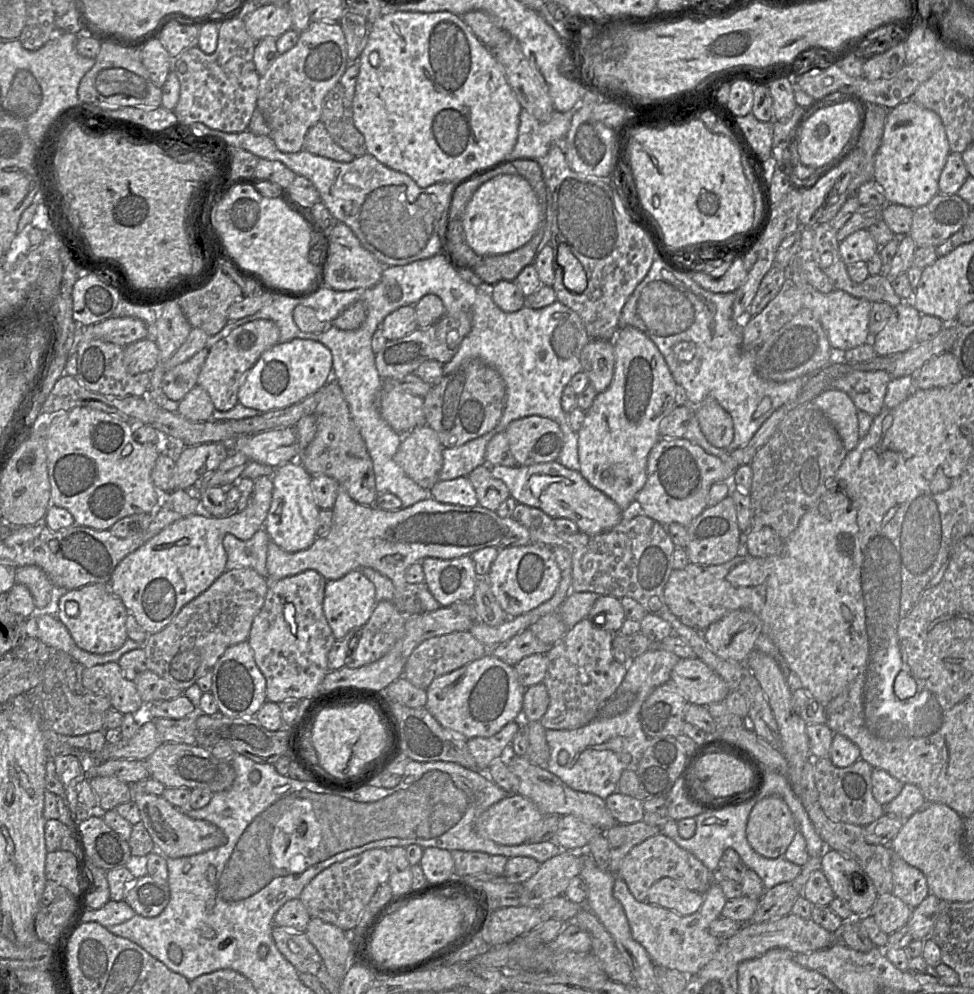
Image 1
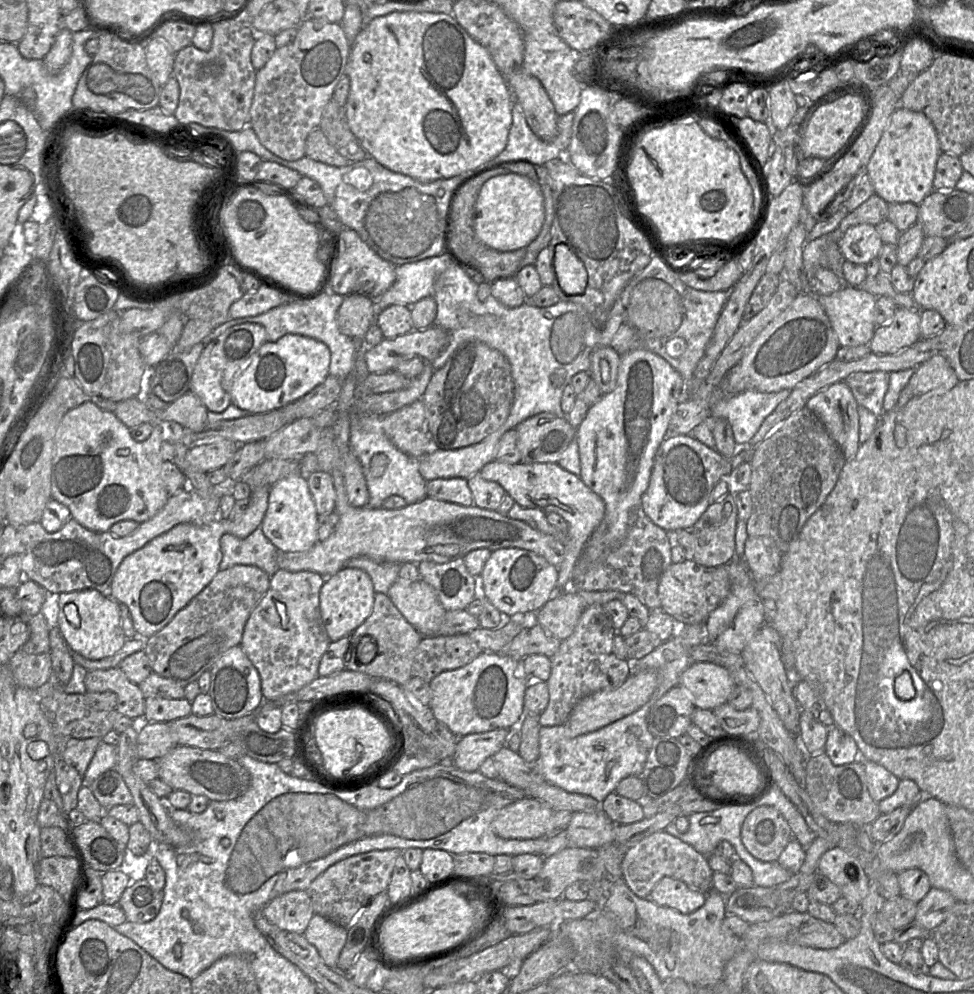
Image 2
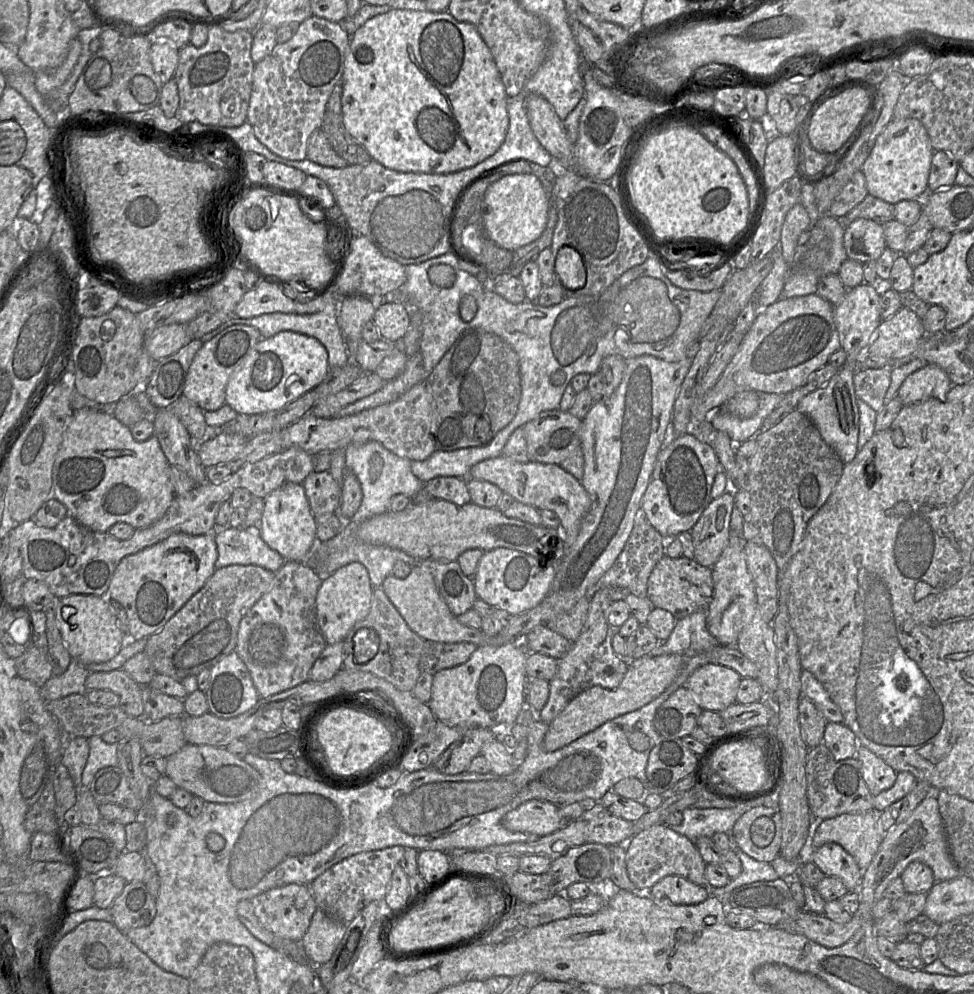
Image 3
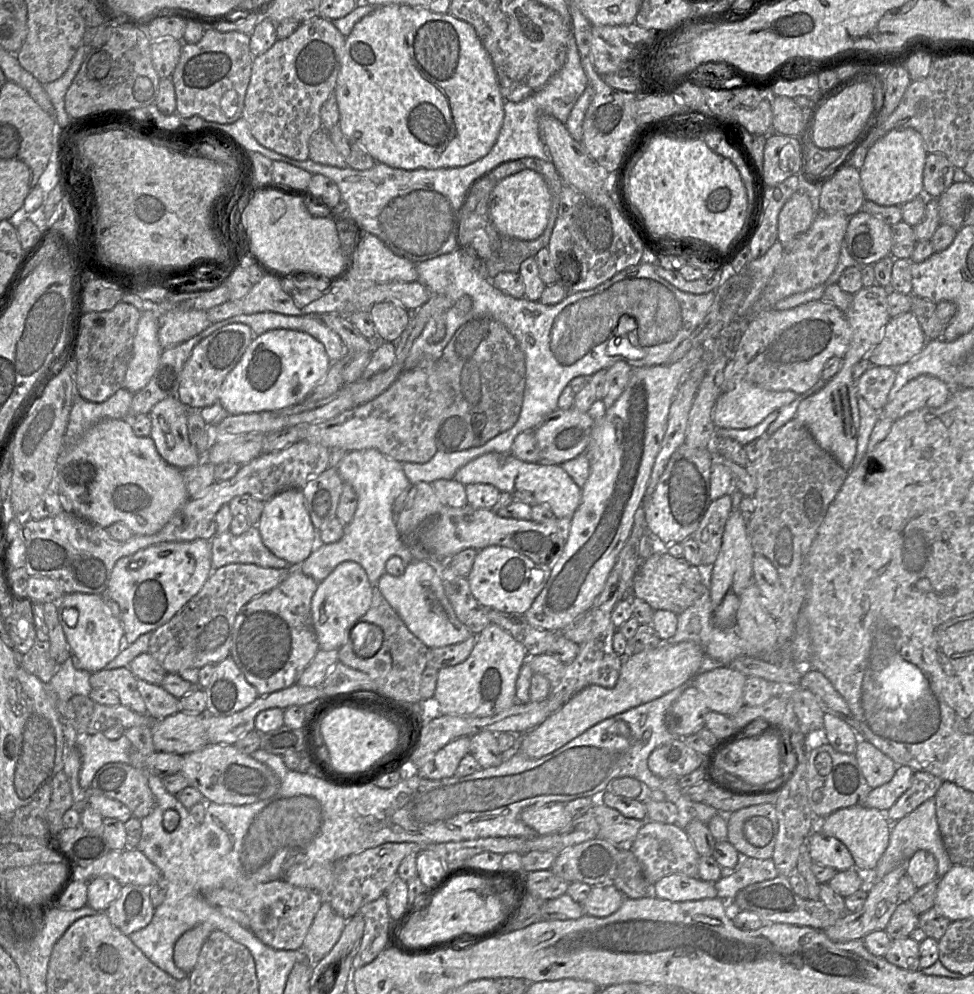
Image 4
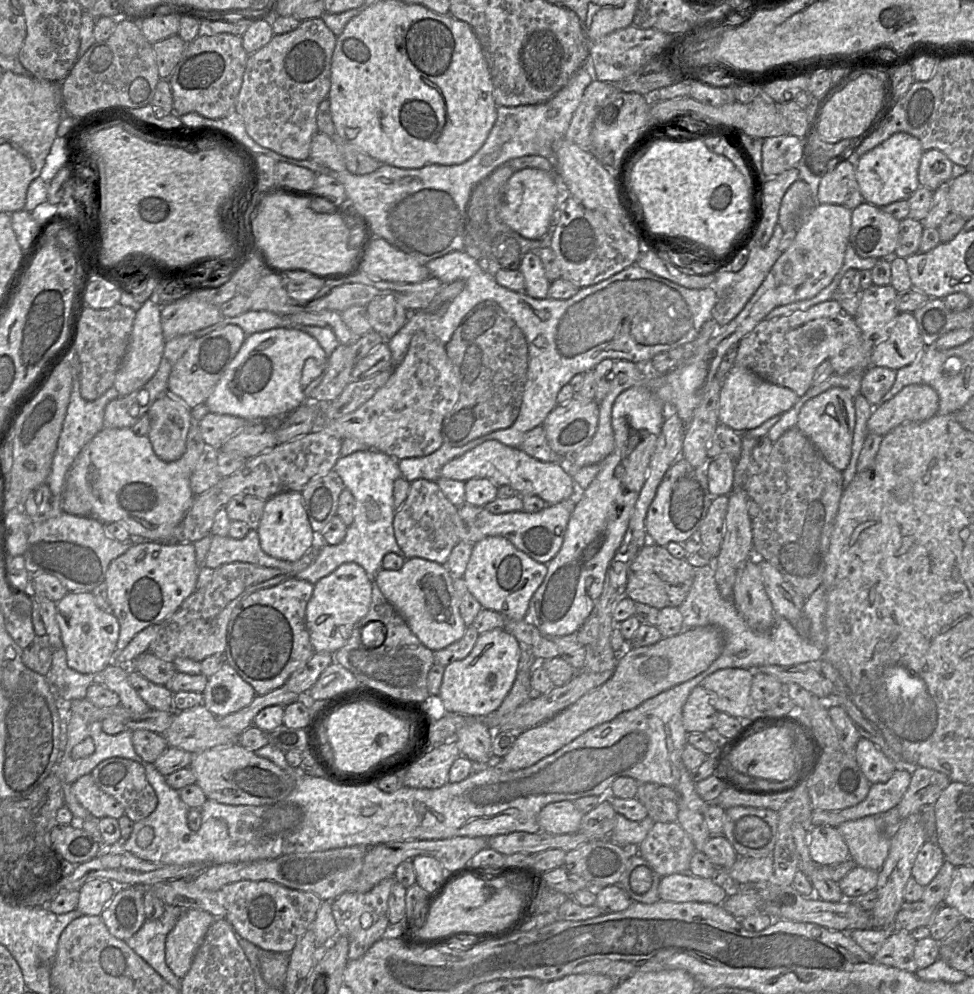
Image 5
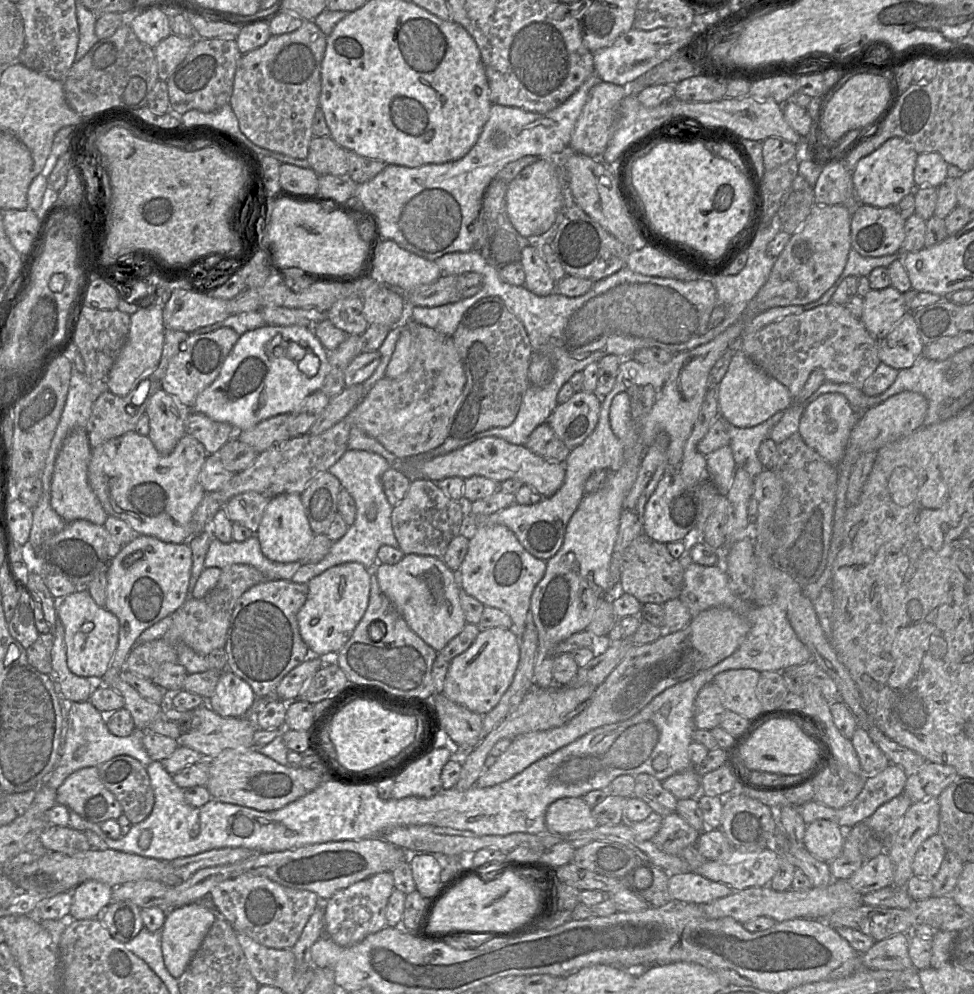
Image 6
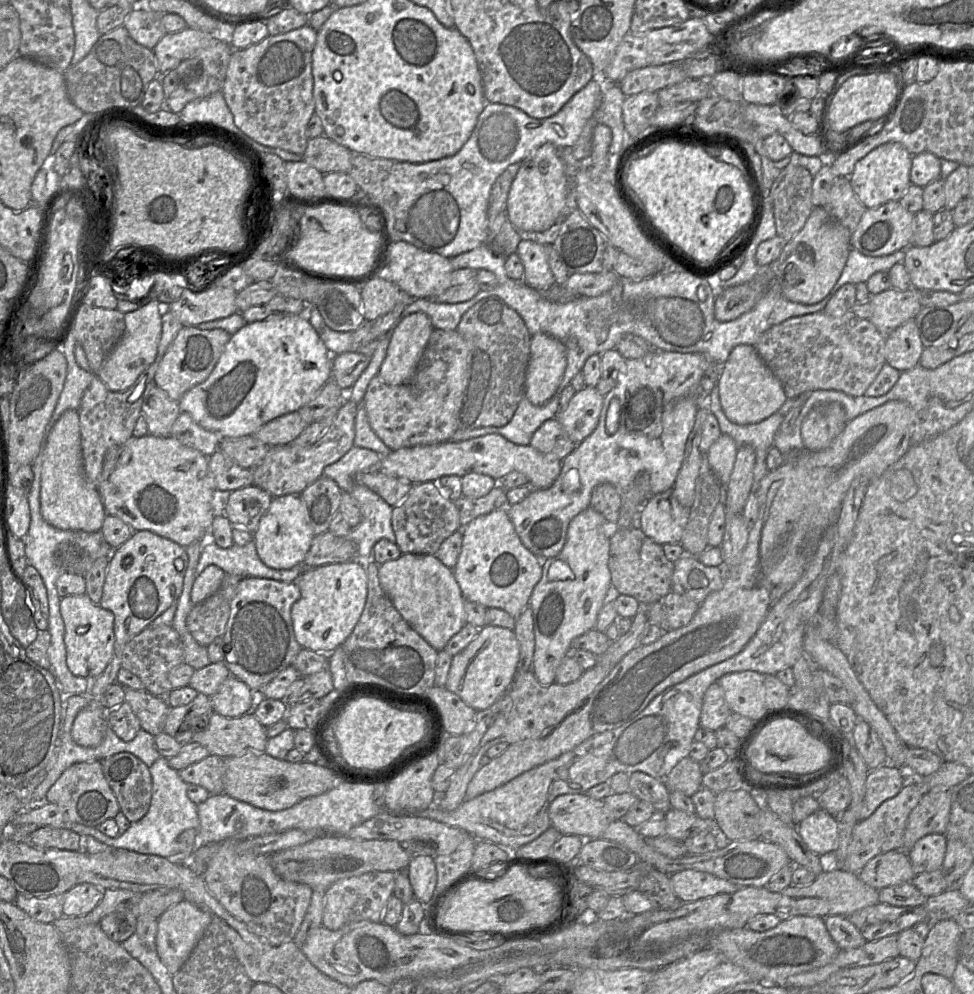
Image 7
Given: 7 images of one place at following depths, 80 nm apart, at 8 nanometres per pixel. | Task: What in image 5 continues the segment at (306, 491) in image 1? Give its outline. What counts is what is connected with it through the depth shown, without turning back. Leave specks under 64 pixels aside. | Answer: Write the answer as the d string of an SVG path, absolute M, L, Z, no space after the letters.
M296 491L281 492L268 499L256 530L262 550L271 557L288 562L299 560L319 539L309 523L302 495Z

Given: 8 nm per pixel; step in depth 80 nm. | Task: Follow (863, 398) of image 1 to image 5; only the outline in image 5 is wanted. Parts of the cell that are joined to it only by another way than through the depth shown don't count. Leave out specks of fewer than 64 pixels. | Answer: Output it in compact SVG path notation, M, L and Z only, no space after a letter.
M871 365L861 380L860 394L872 405L878 406L883 396L891 389L896 379L896 371L887 367Z

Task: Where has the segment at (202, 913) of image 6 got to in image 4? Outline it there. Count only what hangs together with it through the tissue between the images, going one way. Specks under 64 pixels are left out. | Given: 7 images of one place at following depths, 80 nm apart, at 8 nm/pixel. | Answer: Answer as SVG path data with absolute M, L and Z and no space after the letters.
M198 925L186 931L174 945L173 961L187 974L193 970L204 942L212 932L207 928Z

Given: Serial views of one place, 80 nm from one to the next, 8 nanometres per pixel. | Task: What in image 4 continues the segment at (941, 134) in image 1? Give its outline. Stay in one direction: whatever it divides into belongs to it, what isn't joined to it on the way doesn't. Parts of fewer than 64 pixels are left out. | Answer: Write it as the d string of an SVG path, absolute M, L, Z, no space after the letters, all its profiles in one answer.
M896 128L889 131L869 148L859 169L865 200L880 206L901 206L923 195L923 170L927 155L923 137L917 130Z

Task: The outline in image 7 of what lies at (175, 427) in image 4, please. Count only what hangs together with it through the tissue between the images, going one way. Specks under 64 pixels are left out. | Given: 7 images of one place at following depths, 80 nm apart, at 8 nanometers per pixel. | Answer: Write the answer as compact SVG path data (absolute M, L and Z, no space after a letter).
M158 386L145 390L141 412L148 426L148 434L159 437L171 435L172 426L181 414L178 402Z

